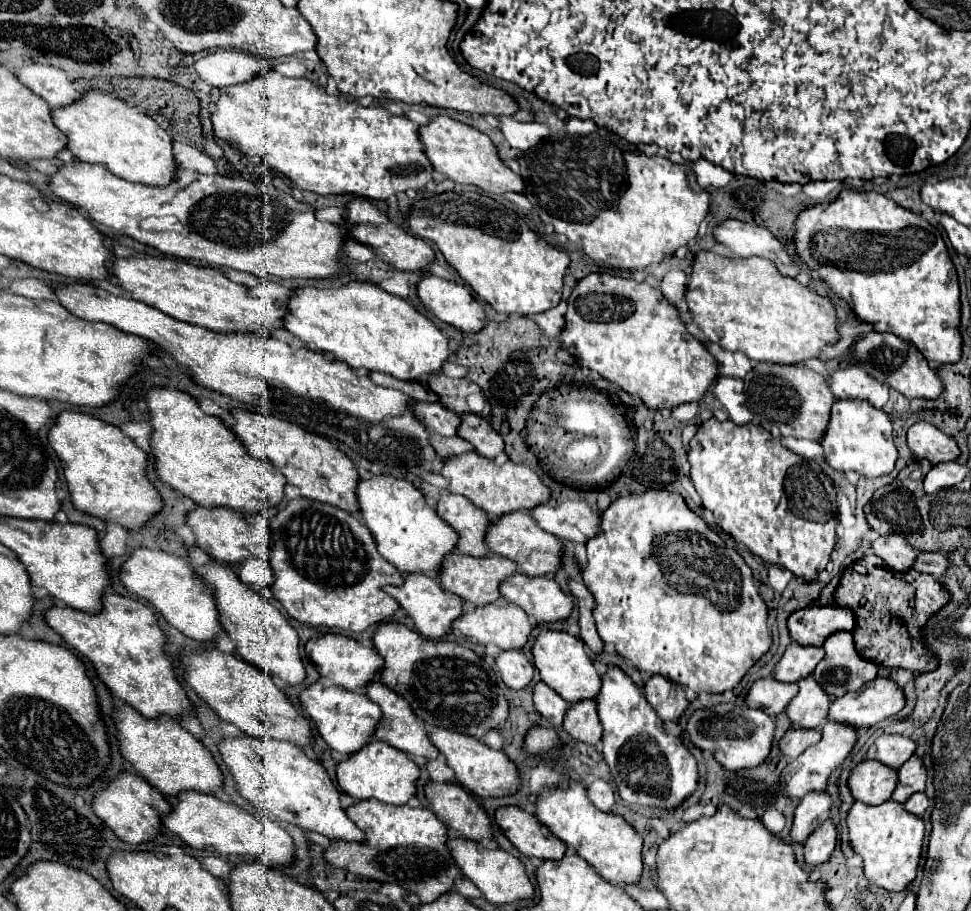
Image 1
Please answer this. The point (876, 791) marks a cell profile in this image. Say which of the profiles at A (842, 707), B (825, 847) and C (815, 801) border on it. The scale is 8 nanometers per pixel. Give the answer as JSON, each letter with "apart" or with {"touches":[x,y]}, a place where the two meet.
{"A":"apart","B":"apart","C":"apart"}

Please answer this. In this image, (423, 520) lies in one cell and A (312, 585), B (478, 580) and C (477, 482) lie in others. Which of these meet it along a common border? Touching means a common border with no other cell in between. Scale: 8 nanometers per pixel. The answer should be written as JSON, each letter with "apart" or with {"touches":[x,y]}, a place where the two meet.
{"A":{"touches":[377,547]},"B":{"touches":[443,563]},"C":"apart"}

